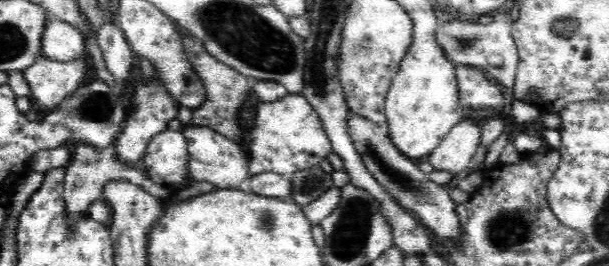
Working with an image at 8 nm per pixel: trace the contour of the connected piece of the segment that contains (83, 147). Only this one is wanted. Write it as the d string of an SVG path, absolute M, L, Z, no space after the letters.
M75 144L75 146L66 167L64 178L65 204L67 204L69 217L73 221L85 214L89 205L102 196L102 189L105 188L105 184L109 180L129 180L162 201L170 195L167 189L155 184L144 174L144 171L137 170L131 164L121 164L117 160L113 146L105 147L104 149L93 148L93 146L88 146L88 144L79 144L79 146Z

